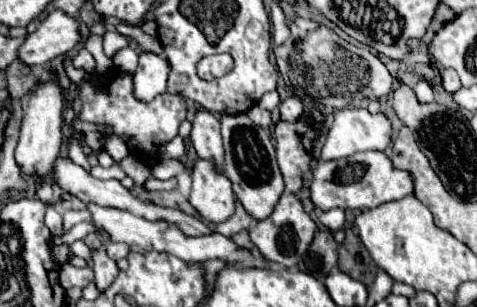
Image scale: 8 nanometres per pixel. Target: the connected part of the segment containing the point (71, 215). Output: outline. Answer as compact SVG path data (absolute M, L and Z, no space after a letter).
M83 209L83 211L67 211L67 213L63 215L63 229L69 231L75 223L79 223L79 221L89 221L89 219L91 219L91 213L89 213L87 209Z

